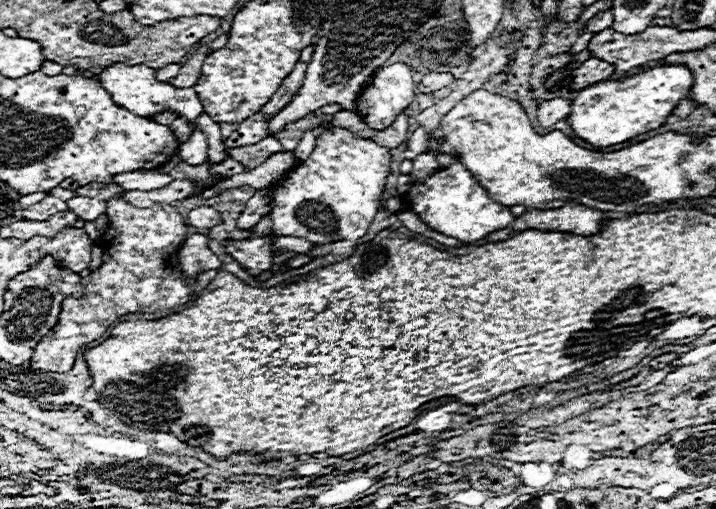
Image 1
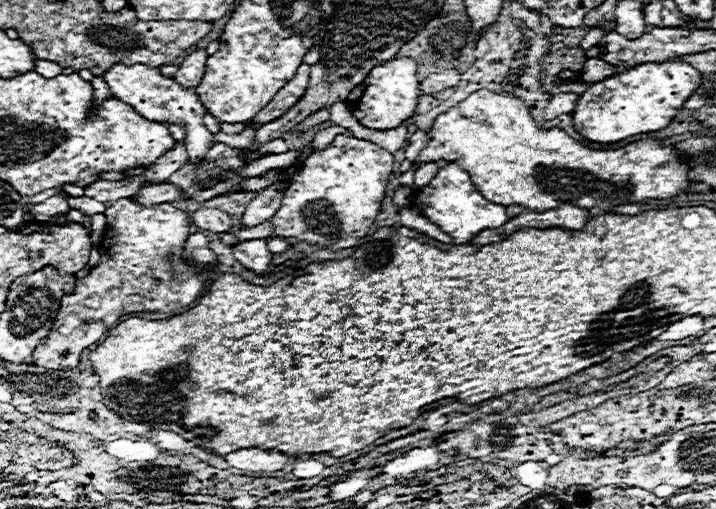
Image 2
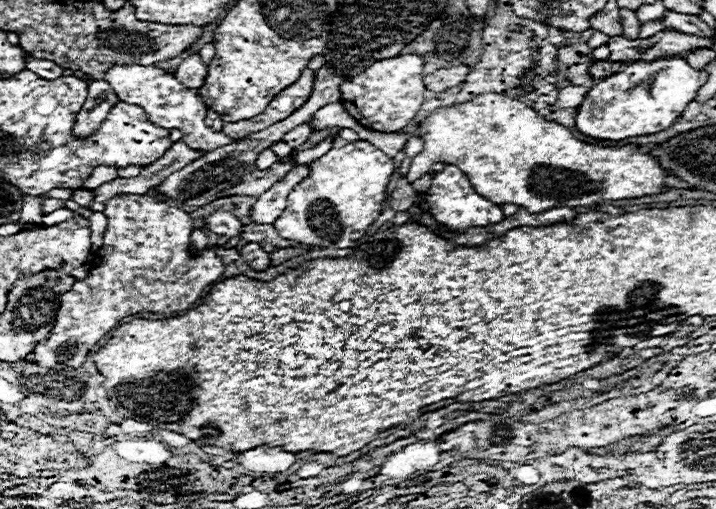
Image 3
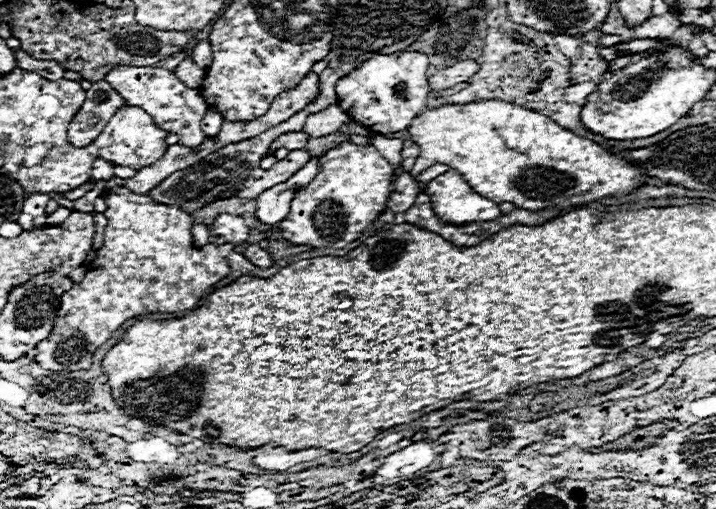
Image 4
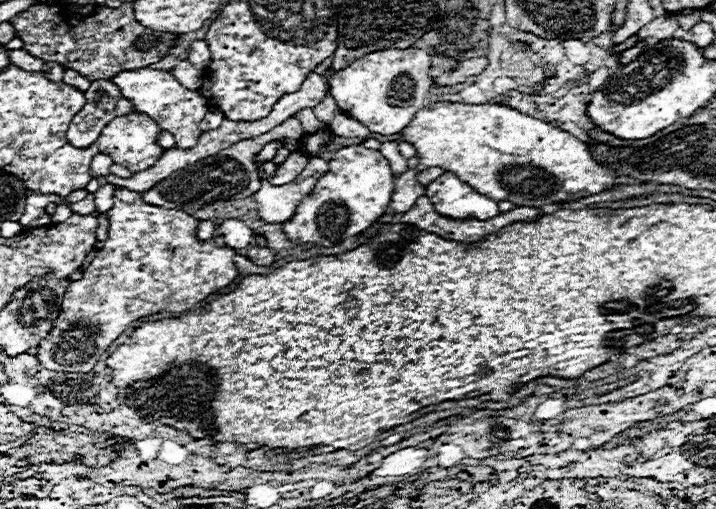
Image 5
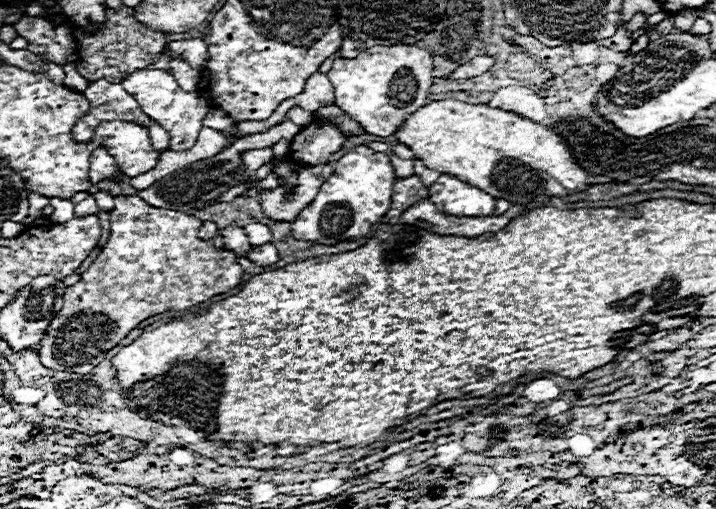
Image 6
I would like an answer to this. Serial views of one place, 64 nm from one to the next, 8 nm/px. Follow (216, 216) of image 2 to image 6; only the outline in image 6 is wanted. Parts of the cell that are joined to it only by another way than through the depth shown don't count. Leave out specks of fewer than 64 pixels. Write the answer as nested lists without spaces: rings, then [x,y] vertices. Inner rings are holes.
[[[228,224],[226,228],[220,228],[218,234],[224,238],[224,248],[232,250],[236,256],[244,256],[250,250],[250,242],[242,226]]]

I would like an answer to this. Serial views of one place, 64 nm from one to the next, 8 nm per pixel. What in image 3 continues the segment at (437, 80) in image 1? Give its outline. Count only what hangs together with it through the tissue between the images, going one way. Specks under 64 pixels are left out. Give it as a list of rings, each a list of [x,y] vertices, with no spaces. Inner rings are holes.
[[[454,66],[454,68],[442,68],[434,74],[428,74],[424,76],[424,86],[426,90],[432,90],[432,92],[444,92],[452,86],[458,86],[460,82],[464,82],[468,74],[468,68],[466,66]]]

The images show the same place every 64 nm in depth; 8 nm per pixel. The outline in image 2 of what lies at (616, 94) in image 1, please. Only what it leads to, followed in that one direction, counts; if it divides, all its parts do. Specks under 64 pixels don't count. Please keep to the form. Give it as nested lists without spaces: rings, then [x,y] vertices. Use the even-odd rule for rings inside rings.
[[[682,60],[638,64],[602,82],[590,84],[590,88],[580,94],[578,104],[572,110],[572,122],[580,136],[598,144],[612,144],[642,132],[656,132],[672,122],[682,104],[696,92],[700,84],[700,72]]]

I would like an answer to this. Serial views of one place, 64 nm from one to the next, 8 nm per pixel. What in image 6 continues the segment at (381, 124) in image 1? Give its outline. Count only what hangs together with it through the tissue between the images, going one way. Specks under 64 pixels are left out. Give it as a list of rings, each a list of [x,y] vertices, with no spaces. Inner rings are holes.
[[[374,46],[364,50],[362,54],[358,54],[358,58],[352,60],[342,60],[336,58],[332,70],[326,74],[334,86],[334,100],[336,106],[340,106],[346,114],[350,114],[360,126],[364,126],[364,130],[368,134],[376,134],[376,136],[392,136],[408,118],[408,114],[412,114],[414,110],[422,108],[428,102],[428,90],[434,84],[432,78],[432,56],[418,46]]]

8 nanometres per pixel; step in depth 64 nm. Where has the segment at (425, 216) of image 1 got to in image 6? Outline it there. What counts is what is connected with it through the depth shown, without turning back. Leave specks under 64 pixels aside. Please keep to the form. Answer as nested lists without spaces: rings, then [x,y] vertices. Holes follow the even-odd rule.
[[[442,174],[432,186],[428,186],[428,198],[444,214],[476,218],[492,216],[496,204],[496,200],[490,194],[458,180],[452,174]]]

